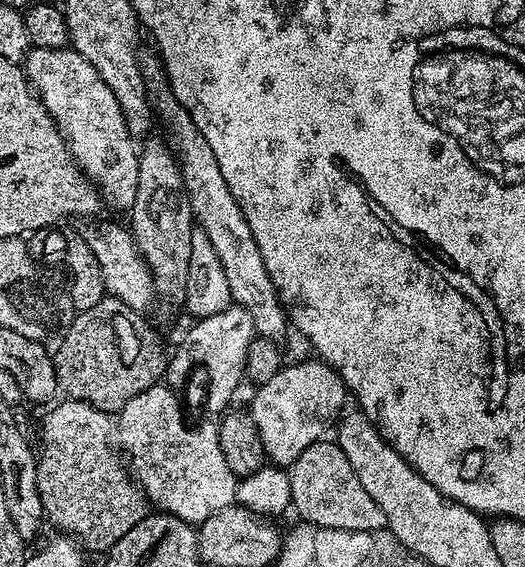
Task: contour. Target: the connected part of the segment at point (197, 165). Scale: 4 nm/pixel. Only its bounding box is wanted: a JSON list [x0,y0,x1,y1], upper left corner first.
[138,49,288,340]

